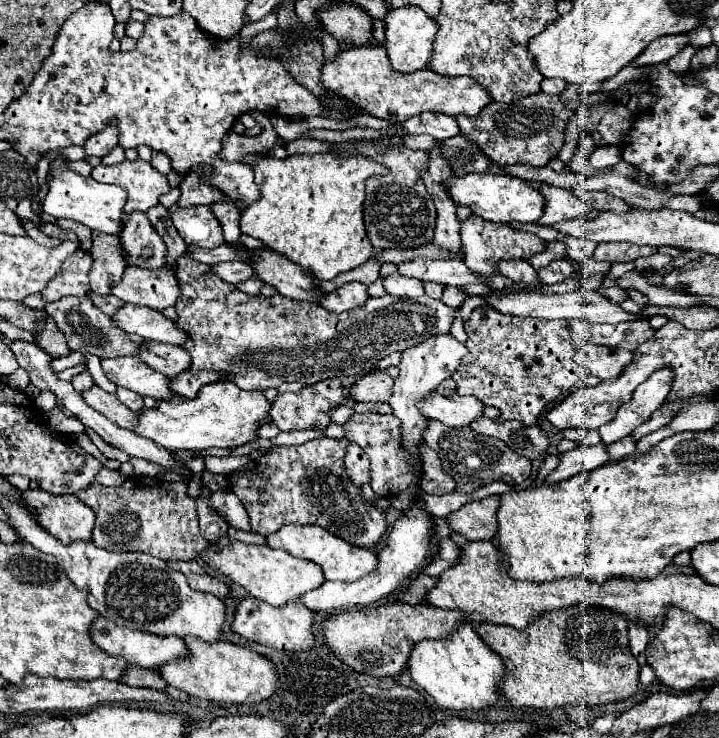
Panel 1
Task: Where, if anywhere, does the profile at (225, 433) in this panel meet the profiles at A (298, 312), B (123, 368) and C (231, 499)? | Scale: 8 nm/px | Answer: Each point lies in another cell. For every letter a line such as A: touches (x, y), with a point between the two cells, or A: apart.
A: touches (219, 381)
B: touches (166, 399)
C: apart

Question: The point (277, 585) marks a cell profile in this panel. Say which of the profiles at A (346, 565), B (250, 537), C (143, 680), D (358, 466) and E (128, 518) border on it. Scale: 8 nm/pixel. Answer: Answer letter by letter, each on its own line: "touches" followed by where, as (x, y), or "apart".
A: touches (298, 557)
B: touches (245, 542)
C: apart
D: apart
E: touches (203, 550)

